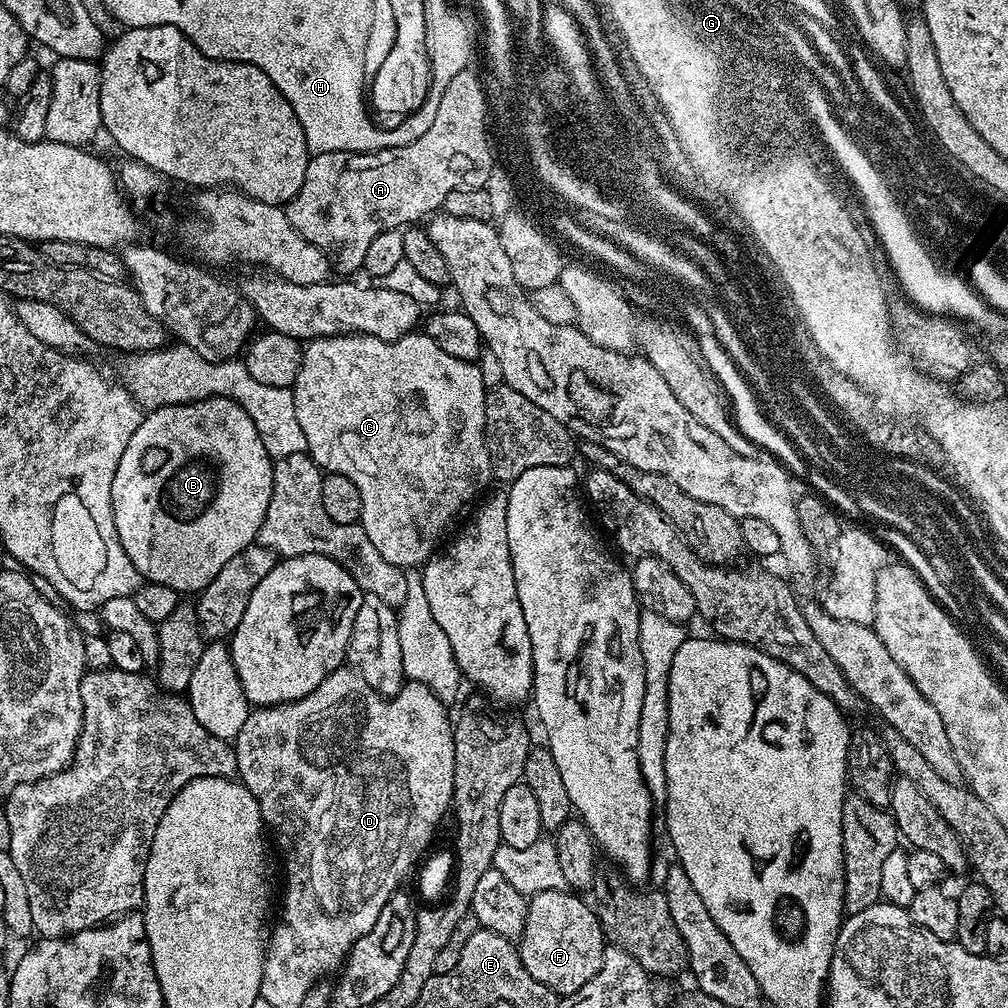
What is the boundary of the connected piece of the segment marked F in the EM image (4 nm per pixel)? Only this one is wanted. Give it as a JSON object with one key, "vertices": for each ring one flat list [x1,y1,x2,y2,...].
{"vertices":[[542,890,528,901,526,926,518,947,522,966,530,978,542,982,557,997,582,990,602,966,606,937,596,917,595,907,587,899,579,900,572,890]]}

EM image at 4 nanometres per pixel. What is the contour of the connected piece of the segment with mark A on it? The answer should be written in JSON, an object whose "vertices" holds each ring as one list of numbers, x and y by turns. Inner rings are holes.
{"vertices":[[438,108,438,115,430,122,430,130,426,130,426,134,422,134,422,138,410,142,404,148,383,148,377,152,317,152,309,159,306,166,306,178,302,182,298,194,294,194,294,198,286,205,290,226,294,226,294,230,298,230,298,234,302,234,302,238,306,238,306,242,318,246,318,250,322,250,322,254,326,254,333,273,356,271,359,273,363,269,366,250,369,248,370,242,374,242,374,238,378,238,380,232,395,228,403,229,405,226,415,225,417,222,431,217,437,210,443,209,446,194,450,194,450,190,485,187,484,176,488,176,488,144,484,144,484,132,489,127,488,110,466,110,464,108,464,116,454,118,454,110]]}

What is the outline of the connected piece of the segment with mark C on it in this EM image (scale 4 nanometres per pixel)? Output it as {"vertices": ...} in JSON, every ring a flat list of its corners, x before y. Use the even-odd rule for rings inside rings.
{"vertices":[[413,330,397,340,383,340,373,336,323,336,317,340,307,341,300,354,298,378,291,386,294,394,294,411,298,413,298,423,302,426,302,434,306,434,307,455,325,473,342,474,358,486,358,494,362,494,362,514,359,525,366,530,370,542,386,562,401,570,412,570,423,565,437,551,441,543,440,535,448,528,448,523,487,486,493,483,492,462,487,452,484,439,484,423,486,410,484,403,488,393,482,382,482,374,476,362,454,358,454,354,446,354,438,342,425,336,423,331]]}

